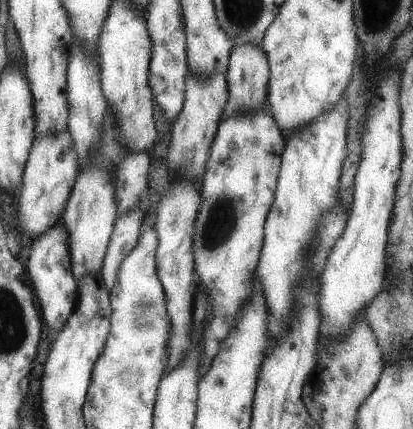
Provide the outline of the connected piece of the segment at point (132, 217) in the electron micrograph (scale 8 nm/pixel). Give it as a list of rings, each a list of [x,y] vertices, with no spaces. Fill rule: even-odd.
[[[138,207],[115,217],[113,231],[98,272],[102,284],[108,291],[115,285],[119,264],[138,240],[142,219],[143,213]]]

